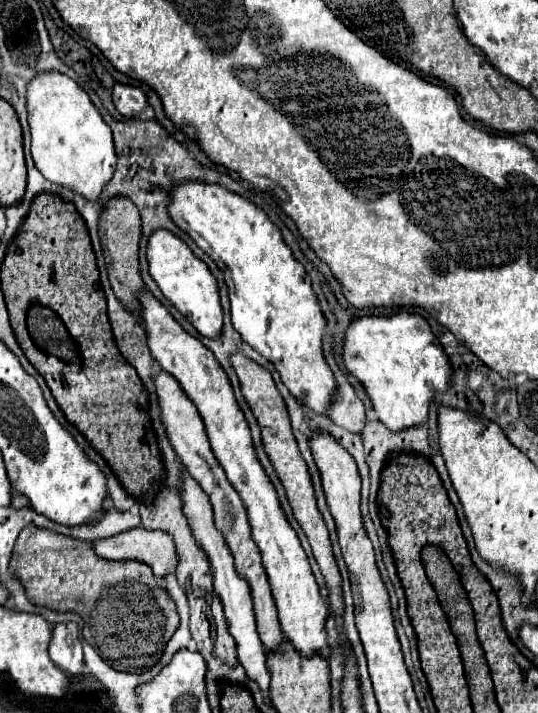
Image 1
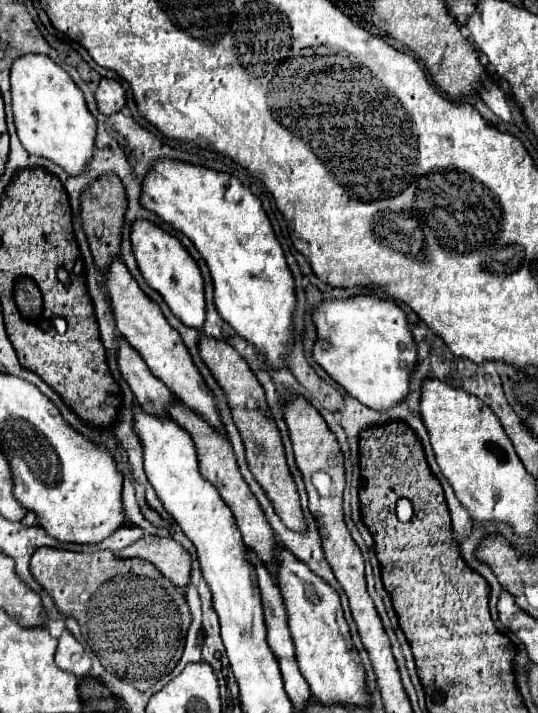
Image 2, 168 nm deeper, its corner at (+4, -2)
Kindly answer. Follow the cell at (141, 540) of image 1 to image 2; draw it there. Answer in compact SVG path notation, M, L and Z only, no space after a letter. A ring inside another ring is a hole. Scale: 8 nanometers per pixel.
M145 535L139 543L125 547L121 557L139 557L153 563L177 587L187 587L191 583L191 555L171 537Z

